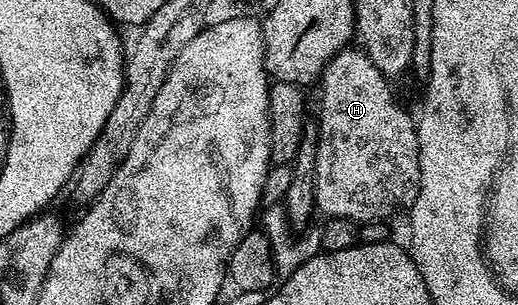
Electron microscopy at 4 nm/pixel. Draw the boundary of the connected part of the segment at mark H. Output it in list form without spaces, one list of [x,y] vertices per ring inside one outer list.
[[[348,45],[343,48],[342,51],[339,52],[338,55],[335,56],[334,59],[328,63],[327,68],[323,70],[323,74],[321,76],[321,84],[323,83],[323,112],[320,113],[319,117],[317,117],[317,124],[319,129],[319,140],[316,145],[316,171],[315,171],[315,205],[316,208],[321,212],[324,211],[324,216],[327,217],[345,217],[346,219],[353,219],[356,223],[362,225],[364,223],[374,223],[376,221],[387,221],[390,220],[390,215],[395,215],[398,211],[406,212],[408,209],[415,204],[415,198],[417,197],[417,193],[419,192],[419,186],[421,185],[421,161],[419,160],[419,133],[417,130],[416,120],[413,118],[411,120],[411,115],[406,111],[403,107],[398,107],[395,104],[395,95],[391,92],[391,87],[389,84],[388,76],[383,75],[381,73],[381,69],[377,69],[377,65],[373,65],[373,61],[370,57],[368,57],[366,51],[360,49],[355,45]]]

